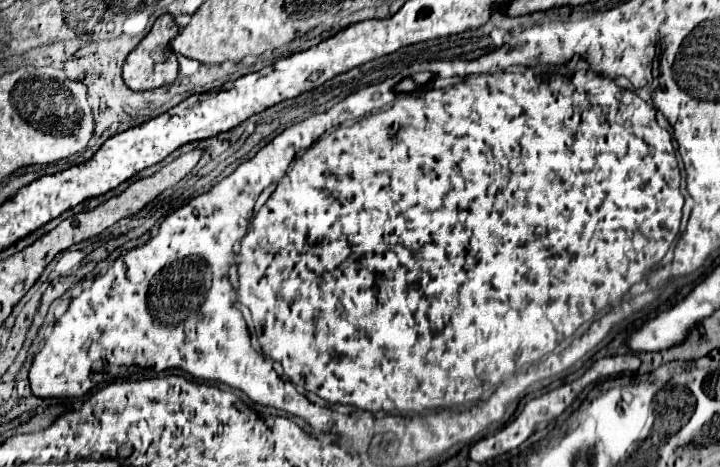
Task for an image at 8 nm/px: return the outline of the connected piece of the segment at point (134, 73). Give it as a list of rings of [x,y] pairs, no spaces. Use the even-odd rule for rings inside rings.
[[[169,13],[157,17],[151,31],[127,55],[127,59],[123,63],[123,81],[129,89],[147,91],[147,89],[157,89],[157,87],[163,87],[163,85],[169,85],[175,81],[175,77],[177,77],[177,55],[171,51],[169,43],[171,43],[171,39],[177,37],[177,33],[179,33],[179,25],[175,23],[175,19]]]

